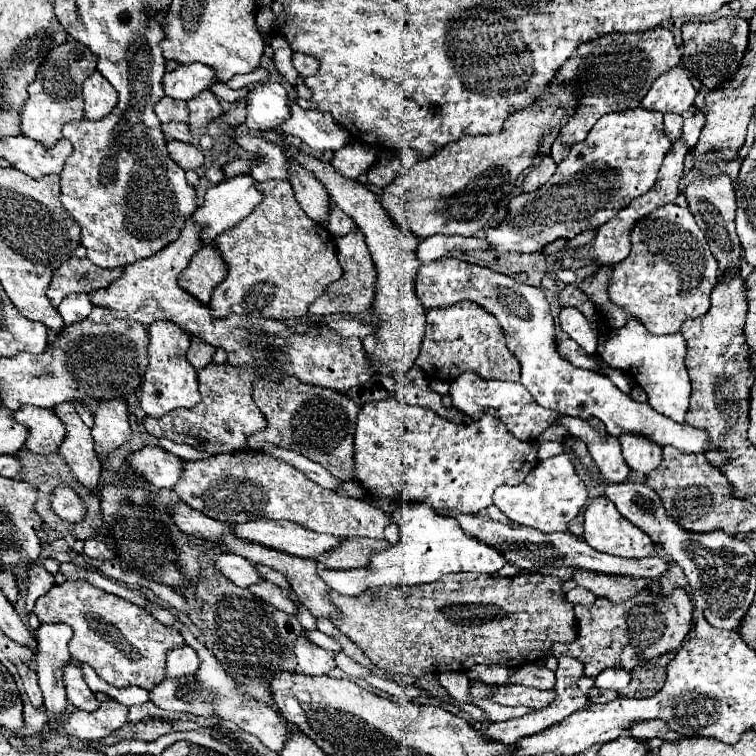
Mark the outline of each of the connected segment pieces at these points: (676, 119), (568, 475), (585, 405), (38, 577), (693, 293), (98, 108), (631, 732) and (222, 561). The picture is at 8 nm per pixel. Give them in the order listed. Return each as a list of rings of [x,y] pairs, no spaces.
[[[664,113],[664,131],[670,137],[670,141],[674,143],[682,133],[682,117],[674,113]]]
[[[567,453],[538,462],[534,471],[520,485],[516,487],[502,485],[494,491],[494,505],[504,515],[508,515],[508,519],[544,533],[566,531],[568,521],[582,511],[586,499],[588,489],[576,474],[571,456]]]
[[[442,257],[420,267],[416,277],[416,295],[426,309],[450,307],[458,301],[474,301],[490,315],[494,315],[500,321],[508,349],[520,361],[520,381],[538,405],[578,419],[598,417],[606,425],[606,431],[614,437],[636,433],[660,447],[672,445],[682,453],[706,453],[708,435],[702,429],[674,423],[670,417],[654,411],[648,403],[630,399],[626,393],[614,387],[614,383],[606,375],[588,369],[576,369],[572,363],[564,361],[558,355],[556,327],[542,289],[518,283],[512,277],[460,261],[456,257]]]
[[[32,565],[28,573],[28,597],[26,597],[26,611],[30,613],[34,609],[34,603],[38,597],[46,595],[54,585],[54,577],[42,567],[42,565]]]
[[[668,203],[668,207],[654,209],[636,223],[630,243],[630,255],[612,265],[608,297],[614,305],[658,335],[678,333],[686,319],[696,319],[708,311],[710,293],[720,277],[718,263],[706,249],[704,233],[686,207]]]
[[[94,71],[86,81],[84,81],[84,113],[86,119],[102,119],[106,117],[118,101],[118,95],[106,79]]]
[[[660,719],[634,723],[634,727],[630,727],[626,735],[628,737],[636,737],[636,739],[654,739],[654,737],[660,737],[664,741],[682,741],[684,739],[682,735],[670,731],[670,727],[666,727],[666,723],[662,723]]]
[[[222,553],[222,555],[216,555],[216,565],[238,587],[252,587],[262,581],[256,565],[250,563],[246,557],[240,557],[234,553]]]

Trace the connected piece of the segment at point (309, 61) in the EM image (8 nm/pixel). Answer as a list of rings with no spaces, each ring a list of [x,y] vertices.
[[[294,53],[292,55],[292,65],[294,65],[294,69],[302,75],[302,77],[308,77],[308,75],[314,75],[316,71],[318,71],[318,59],[314,59],[314,57],[310,57],[310,55],[306,55],[306,53]]]

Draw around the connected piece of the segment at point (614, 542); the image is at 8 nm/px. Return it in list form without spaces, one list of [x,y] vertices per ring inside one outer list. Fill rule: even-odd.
[[[604,495],[594,497],[592,503],[584,509],[584,541],[592,549],[608,553],[608,555],[634,557],[634,559],[642,559],[642,557],[654,555],[652,539],[644,531],[640,531],[636,525],[632,525],[628,519],[624,519],[620,515],[620,511],[616,509],[616,505],[610,499],[606,499]]]

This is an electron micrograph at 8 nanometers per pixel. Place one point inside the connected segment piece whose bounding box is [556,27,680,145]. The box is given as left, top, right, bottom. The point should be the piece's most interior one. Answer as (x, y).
(613, 73)

